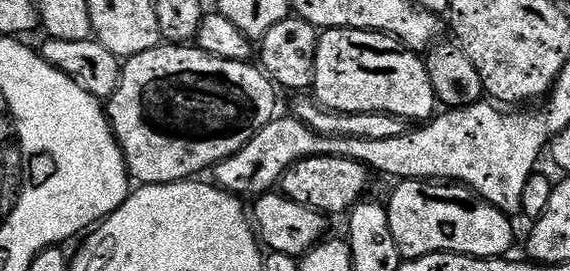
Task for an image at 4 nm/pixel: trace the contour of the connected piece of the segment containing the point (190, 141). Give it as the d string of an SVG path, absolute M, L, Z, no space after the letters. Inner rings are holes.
M160 42L151 49L143 49L143 53L135 53L128 56L121 63L121 76L117 82L117 87L107 96L107 114L109 117L109 128L113 131L117 143L121 147L121 156L125 158L125 170L138 184L146 183L174 183L177 179L188 179L196 176L197 171L212 168L214 163L218 163L223 157L238 151L263 125L267 125L269 119L274 118L277 107L277 95L275 84L256 62L240 59L231 61L227 57L215 57L207 53L201 47L196 45L186 45L184 43Z

